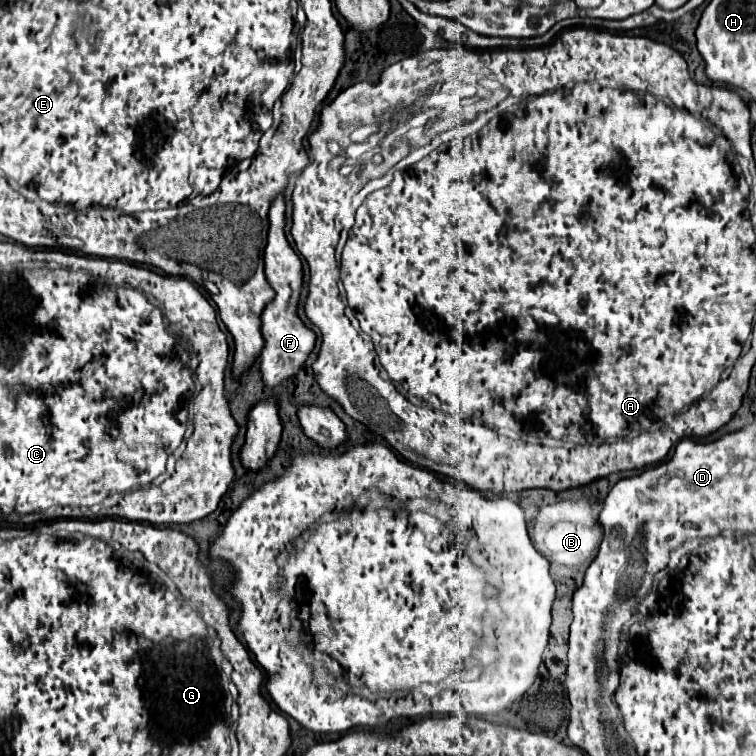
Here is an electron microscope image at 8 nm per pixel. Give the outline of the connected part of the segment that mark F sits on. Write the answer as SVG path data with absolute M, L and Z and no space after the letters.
M280 194L268 212L270 230L268 230L268 246L264 254L266 278L276 290L276 298L262 312L262 334L266 340L266 346L260 356L260 374L262 374L262 382L268 388L276 388L284 380L296 376L316 344L316 334L308 326L304 326L304 322L298 316L298 300L302 294L304 274L302 274L302 262L298 254L290 248L284 234L284 212L286 212L286 204L284 204L284 196Z

